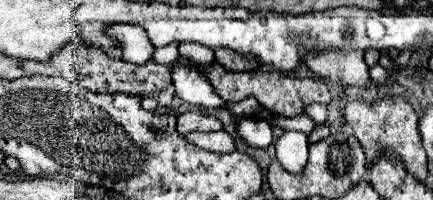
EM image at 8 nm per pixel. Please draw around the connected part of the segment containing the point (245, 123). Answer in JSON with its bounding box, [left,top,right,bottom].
[236,118,272,148]

